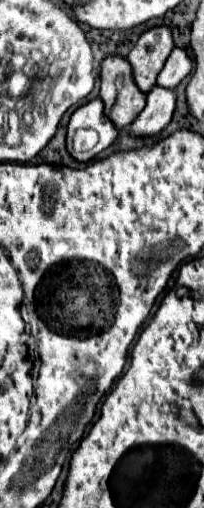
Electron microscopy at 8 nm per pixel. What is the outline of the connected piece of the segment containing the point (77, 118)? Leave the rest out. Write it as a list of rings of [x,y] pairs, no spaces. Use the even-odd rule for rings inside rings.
[[[95,98],[95,100],[79,106],[71,114],[71,120],[69,120],[69,126],[67,126],[67,152],[77,162],[89,162],[99,152],[109,148],[117,140],[117,136],[119,136],[117,128],[113,128],[113,122],[103,114],[103,102],[99,98]],[[79,128],[93,128],[93,130],[99,132],[99,142],[95,144],[95,148],[91,148],[87,152],[75,152],[73,150],[73,134]]]

